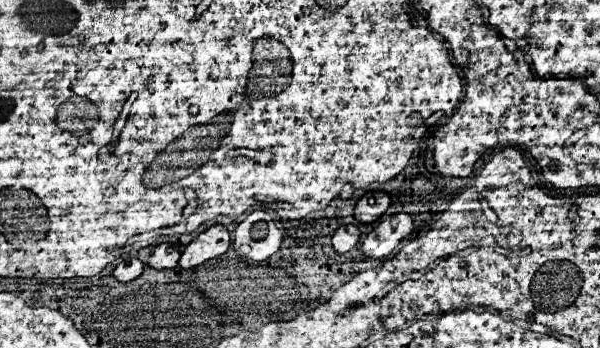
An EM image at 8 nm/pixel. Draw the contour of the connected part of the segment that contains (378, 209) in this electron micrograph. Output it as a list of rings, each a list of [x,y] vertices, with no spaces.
[[[367,192],[363,198],[359,198],[355,206],[355,218],[363,224],[371,224],[385,214],[389,204],[391,198],[387,192]]]

